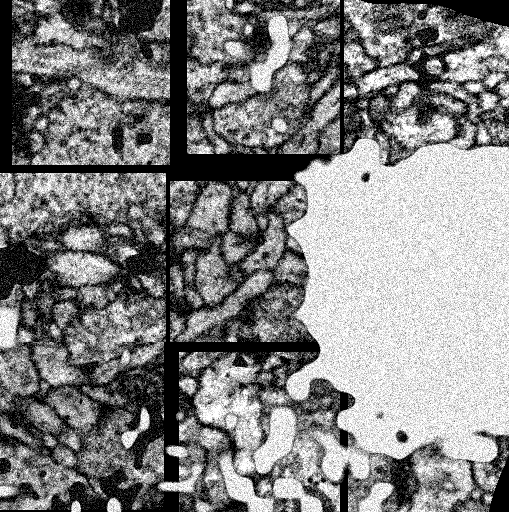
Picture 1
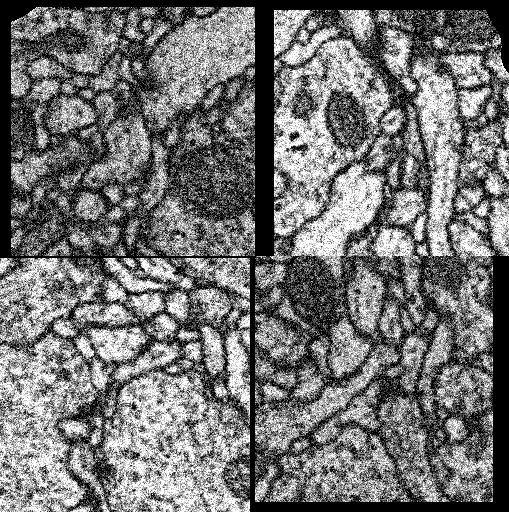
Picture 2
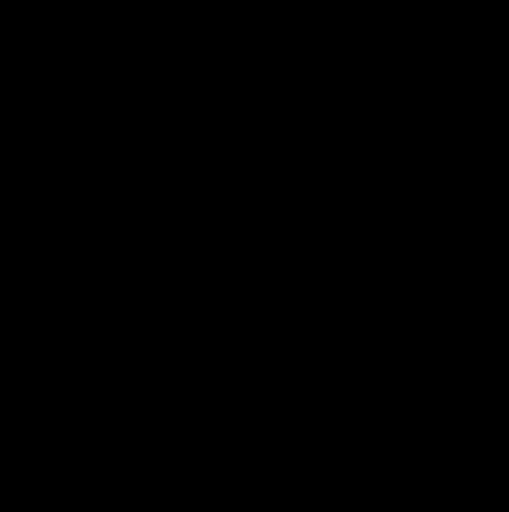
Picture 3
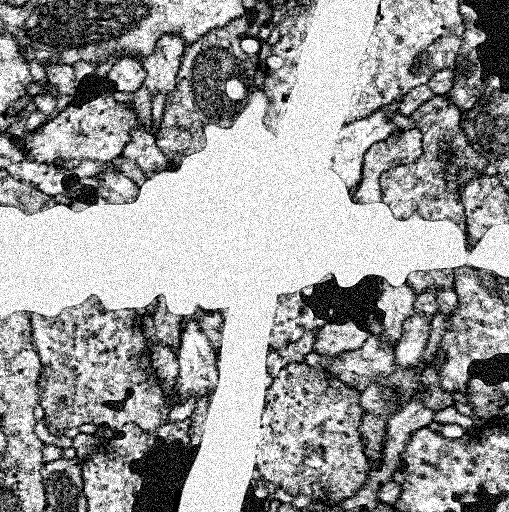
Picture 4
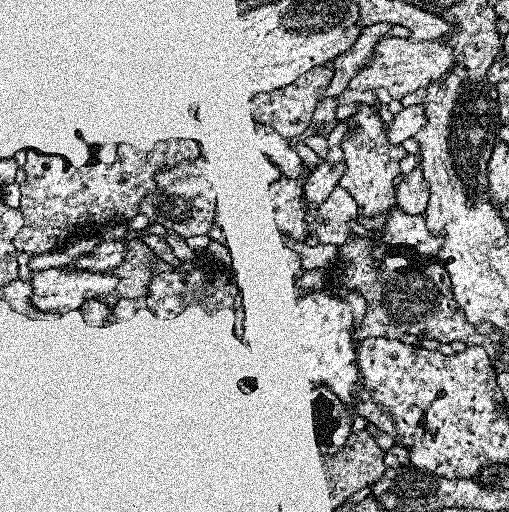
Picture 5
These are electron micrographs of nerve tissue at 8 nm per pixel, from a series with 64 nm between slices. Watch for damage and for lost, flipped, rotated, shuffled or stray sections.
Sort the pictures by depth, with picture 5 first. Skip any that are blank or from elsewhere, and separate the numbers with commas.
5, 4, 1, 2

